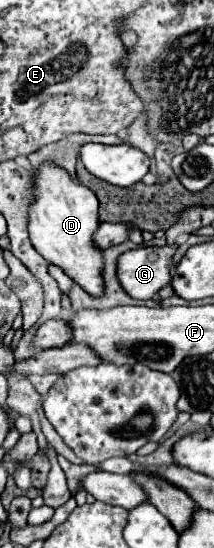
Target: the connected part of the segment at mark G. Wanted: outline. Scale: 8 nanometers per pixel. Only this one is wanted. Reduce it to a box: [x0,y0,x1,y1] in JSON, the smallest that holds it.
[119,244,177,300]

